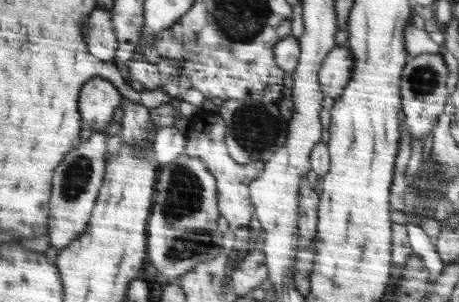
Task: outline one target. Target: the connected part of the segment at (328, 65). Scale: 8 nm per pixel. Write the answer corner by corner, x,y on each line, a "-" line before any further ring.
345,45
336,46
326,56
322,69
319,70
319,83
327,97
334,100
346,89
354,73
354,55

